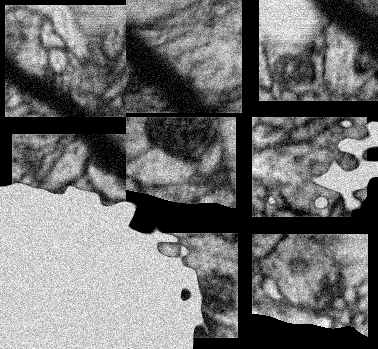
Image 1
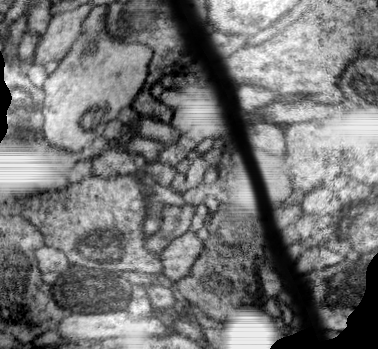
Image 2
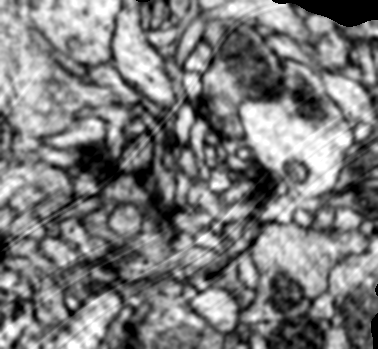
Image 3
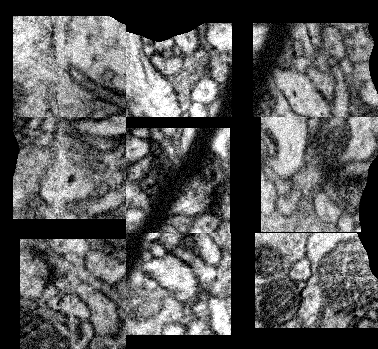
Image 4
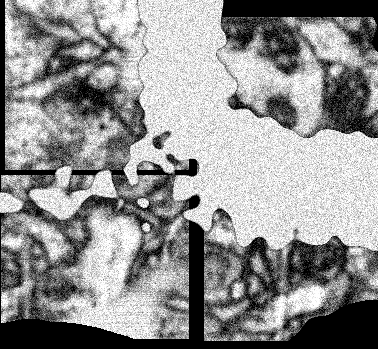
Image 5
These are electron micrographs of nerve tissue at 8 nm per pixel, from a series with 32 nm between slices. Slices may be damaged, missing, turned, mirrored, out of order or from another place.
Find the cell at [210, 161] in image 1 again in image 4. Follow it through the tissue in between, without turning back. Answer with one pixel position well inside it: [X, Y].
[224, 326]

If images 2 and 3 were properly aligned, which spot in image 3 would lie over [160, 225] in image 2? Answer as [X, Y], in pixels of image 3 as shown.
[238, 273]

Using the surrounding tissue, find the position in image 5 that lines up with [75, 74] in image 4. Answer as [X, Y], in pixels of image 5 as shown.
[19, 11]

